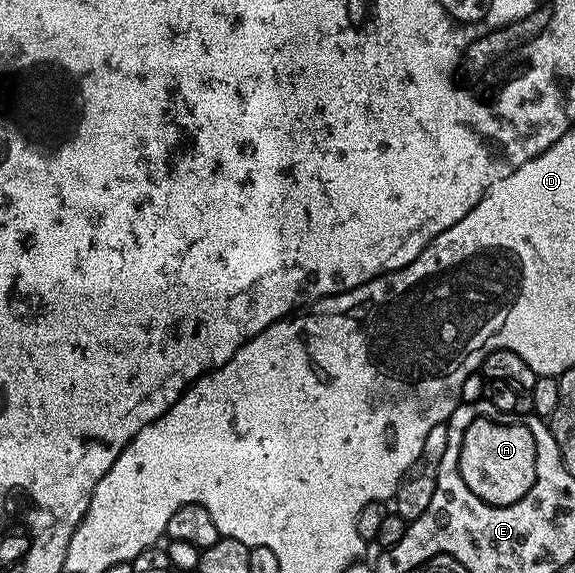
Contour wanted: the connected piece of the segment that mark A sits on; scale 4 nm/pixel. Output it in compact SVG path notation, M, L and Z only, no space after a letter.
M482 410L476 412L462 430L456 454L456 474L462 484L470 484L472 490L486 500L506 504L530 486L534 474L540 474L538 462L550 462L550 458L542 458L542 454L550 452L540 452L538 448L534 426L528 424L528 412L494 416Z

